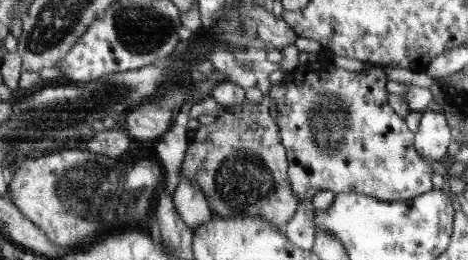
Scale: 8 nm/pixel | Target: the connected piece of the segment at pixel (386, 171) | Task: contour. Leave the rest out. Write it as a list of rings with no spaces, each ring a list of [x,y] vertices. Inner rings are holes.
[[[326,57],[316,59],[316,63],[318,67],[300,65],[296,71],[286,73],[280,83],[270,85],[264,97],[264,101],[272,101],[278,111],[276,125],[280,127],[280,145],[288,149],[288,181],[298,205],[314,199],[320,191],[332,191],[334,195],[356,193],[384,203],[400,203],[432,191],[432,187],[436,187],[432,179],[440,175],[440,167],[420,157],[416,151],[416,131],[408,127],[404,115],[396,115],[388,105],[390,93],[386,93],[386,73],[378,67],[346,71]]]

